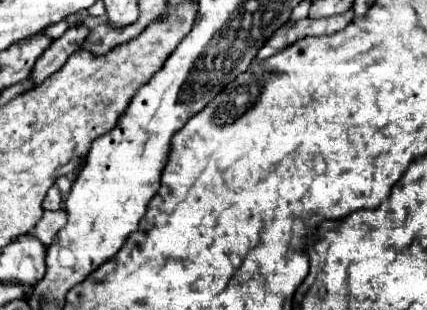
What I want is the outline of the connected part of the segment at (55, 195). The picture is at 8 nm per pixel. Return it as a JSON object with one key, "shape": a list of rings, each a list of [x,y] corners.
{"shape":[[[56,184],[48,190],[42,208],[44,208],[44,210],[60,210],[60,208],[62,208],[62,196],[60,196],[60,190],[58,190]]]}

